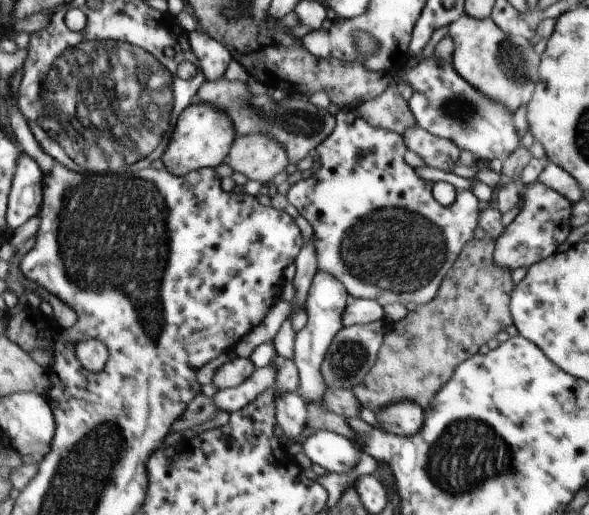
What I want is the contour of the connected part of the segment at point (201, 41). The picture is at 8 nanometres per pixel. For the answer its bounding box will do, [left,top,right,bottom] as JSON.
[187,30,232,81]

